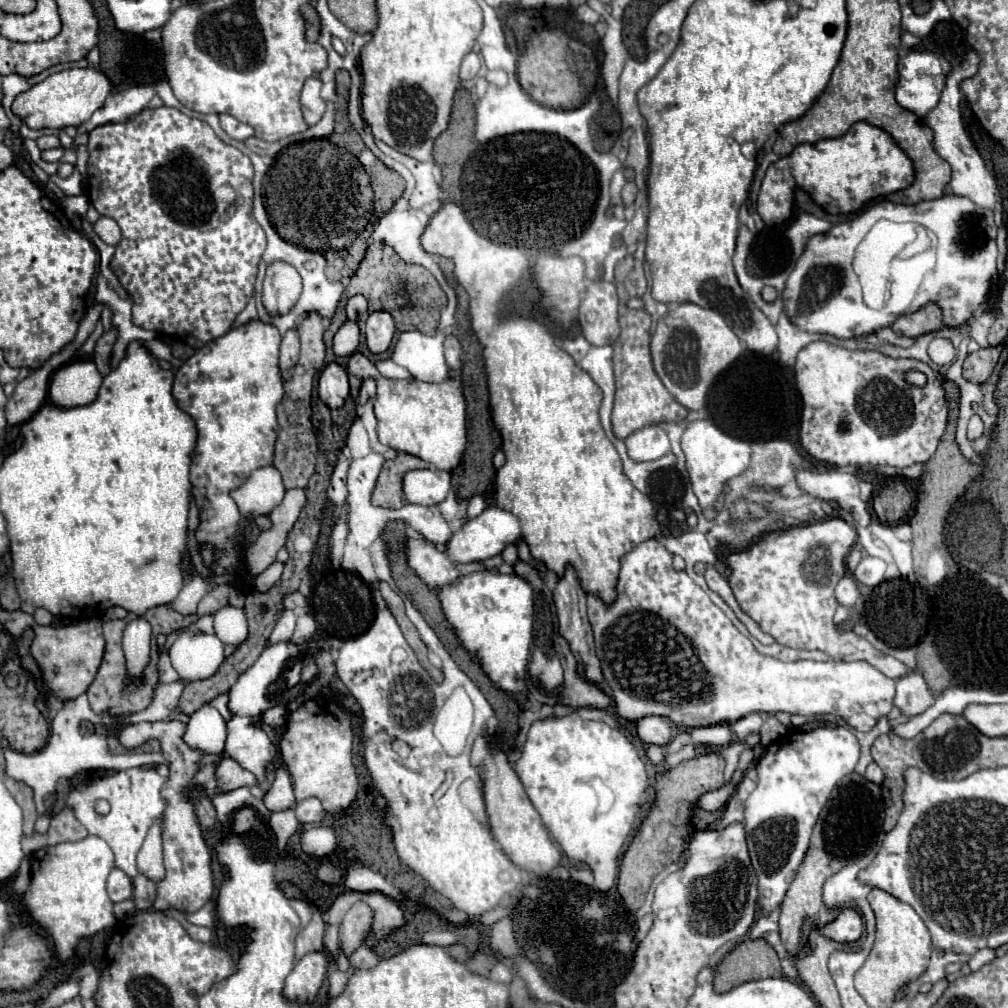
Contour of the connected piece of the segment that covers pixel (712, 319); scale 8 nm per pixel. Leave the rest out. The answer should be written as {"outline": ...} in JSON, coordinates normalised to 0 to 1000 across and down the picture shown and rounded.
{"outline":[[[677,300],[653,317],[645,337],[645,349],[649,367],[669,397],[683,407],[694,407],[708,375],[738,349],[738,343],[712,310]]]}

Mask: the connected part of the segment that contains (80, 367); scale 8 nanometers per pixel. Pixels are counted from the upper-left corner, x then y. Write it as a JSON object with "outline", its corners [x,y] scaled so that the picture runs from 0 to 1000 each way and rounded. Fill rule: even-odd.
{"outline":[[[73,357],[56,367],[50,379],[50,399],[63,405],[83,403],[95,395],[99,385],[99,369],[91,357]]]}

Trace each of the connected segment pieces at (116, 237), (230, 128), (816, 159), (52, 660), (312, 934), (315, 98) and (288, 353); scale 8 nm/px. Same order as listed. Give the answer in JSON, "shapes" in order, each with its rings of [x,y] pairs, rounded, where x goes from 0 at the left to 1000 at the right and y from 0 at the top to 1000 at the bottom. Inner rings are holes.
{"shapes":[[[[99,214],[97,219],[92,223],[92,227],[105,242],[115,244],[120,238],[120,228],[117,226],[116,220],[111,216]]],[[[218,113],[218,125],[222,127],[222,131],[226,135],[230,135],[234,139],[244,139],[244,137],[252,135],[252,129],[246,123],[242,123],[242,121],[234,119],[232,115],[226,115],[226,113]]],[[[849,121],[833,137],[819,137],[808,143],[794,143],[780,157],[768,161],[756,179],[752,210],[760,224],[776,222],[786,212],[786,192],[794,185],[821,212],[843,212],[863,198],[901,187],[907,181],[907,163],[887,137],[861,121]]],[[[85,615],[71,621],[52,623],[52,621],[32,621],[36,627],[32,651],[44,663],[44,675],[52,688],[60,694],[67,694],[67,690],[79,690],[91,679],[97,661],[103,649],[103,631],[101,631],[101,617],[99,615]]],[[[313,903],[310,909],[310,915],[294,931],[294,942],[292,942],[294,952],[298,952],[300,948],[304,948],[308,944],[317,944],[321,940],[321,937],[319,937],[321,923],[323,923],[323,915],[319,913],[317,905]]],[[[306,77],[300,85],[300,93],[298,93],[298,101],[300,101],[300,111],[302,111],[302,119],[306,125],[312,125],[321,109],[323,109],[323,103],[321,99],[317,97],[317,77]]],[[[286,327],[280,333],[280,343],[278,343],[278,365],[286,367],[296,359],[296,351],[298,351],[298,339],[296,339],[296,329],[294,327]]]]}

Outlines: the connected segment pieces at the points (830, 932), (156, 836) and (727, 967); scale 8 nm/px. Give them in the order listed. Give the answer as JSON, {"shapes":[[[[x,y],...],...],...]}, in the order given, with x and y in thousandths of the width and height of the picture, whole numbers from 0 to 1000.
{"shapes":[[[[833,903],[831,911],[825,917],[815,919],[813,923],[817,929],[829,935],[841,937],[841,935],[849,935],[855,929],[855,913],[849,903]]],[[[159,813],[149,821],[139,845],[137,845],[137,865],[147,873],[157,877],[163,871],[161,857],[161,829],[159,829]]],[[[740,933],[732,937],[710,960],[708,982],[722,984],[736,974],[754,970],[774,970],[774,952],[766,938],[758,933]]]]}

